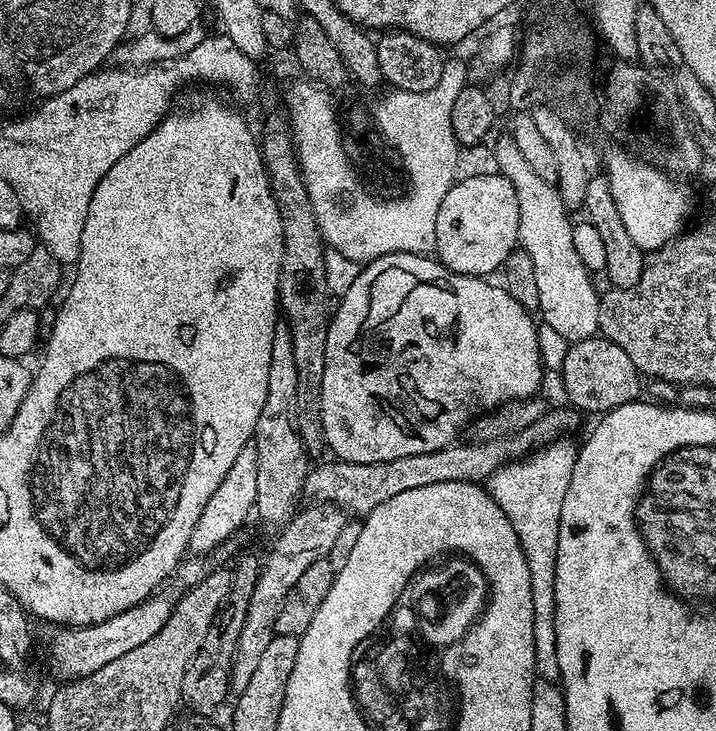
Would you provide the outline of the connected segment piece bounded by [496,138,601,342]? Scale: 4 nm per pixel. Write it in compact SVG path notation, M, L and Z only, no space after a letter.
M506 138L497 146L496 160L500 163L499 175L508 179L518 200L518 242L527 248L536 266L536 295L545 322L568 342L597 335L600 332L601 293L596 292L593 277L574 248L573 225L568 222L570 212L564 207L555 183L539 176L511 139Z

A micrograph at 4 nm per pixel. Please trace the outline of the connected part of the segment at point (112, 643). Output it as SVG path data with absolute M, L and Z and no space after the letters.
M157 591L143 604L102 624L92 624L89 628L61 627L57 631L60 633L53 638L52 645L48 648L49 654L52 655L52 668L61 676L61 681L82 680L99 668L114 662L114 658L122 658L122 654L130 654L144 642L150 642L150 638L154 638L166 626L178 601L175 595L172 597L170 593L164 591Z

